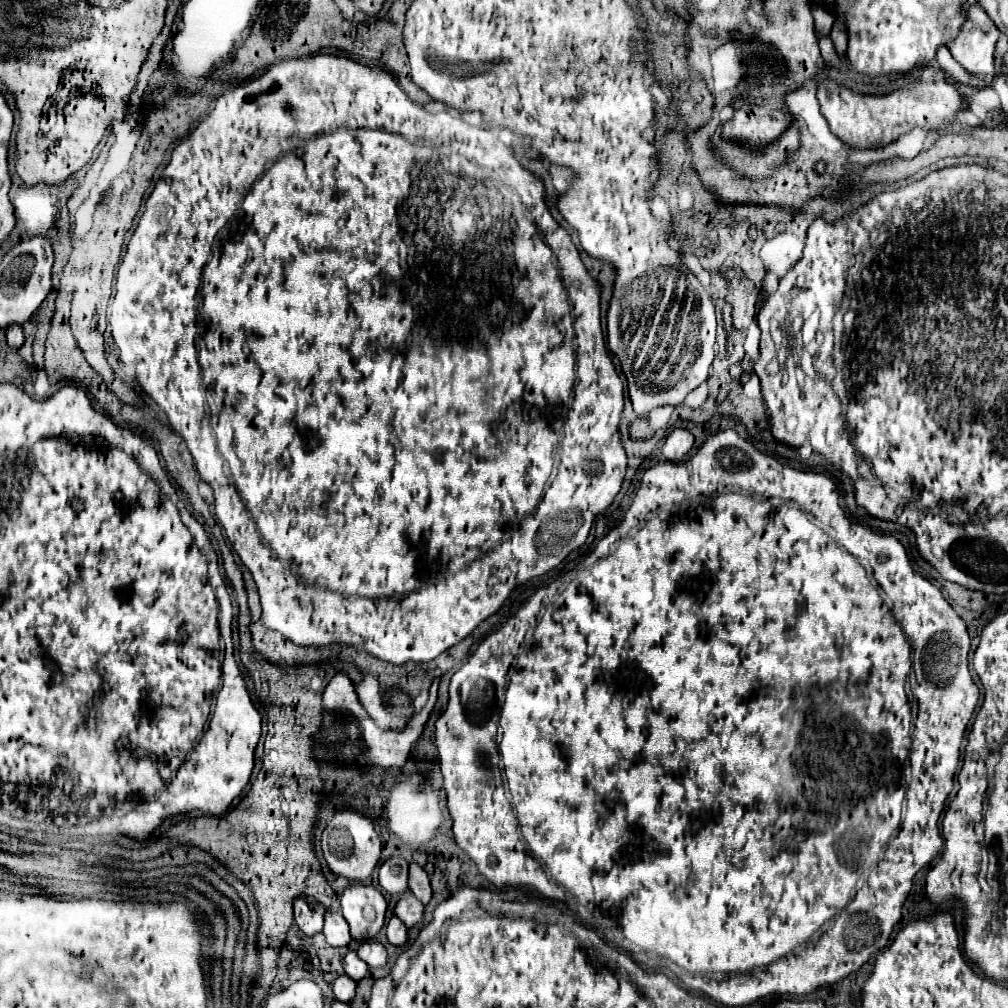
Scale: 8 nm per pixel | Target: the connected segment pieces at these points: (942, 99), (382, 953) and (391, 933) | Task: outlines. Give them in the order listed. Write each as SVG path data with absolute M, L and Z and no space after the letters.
M821 78L817 82L817 98L821 104L821 114L827 120L831 132L847 146L847 148L867 148L881 150L893 142L897 142L903 134L913 128L929 128L941 130L951 124L959 112L969 110L969 98L965 98L953 84L935 82L935 84L913 84L903 90L897 90L889 96L869 96L851 92L843 85Z
M375 940L361 944L357 954L361 960L365 960L369 964L369 968L383 968L387 964L387 950L383 944L379 944Z
M393 916L387 924L387 938L393 946L405 946L407 944L407 926L401 924L401 920L397 920L397 916Z

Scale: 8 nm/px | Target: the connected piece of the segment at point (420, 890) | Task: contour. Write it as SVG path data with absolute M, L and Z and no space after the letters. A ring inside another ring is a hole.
M411 862L409 864L409 888L411 892L423 902L423 904L429 904L431 900L431 882L429 882L429 876L427 872L417 864L417 862Z

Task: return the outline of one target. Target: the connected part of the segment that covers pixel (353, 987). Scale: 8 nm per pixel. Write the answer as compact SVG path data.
M339 976L333 982L333 996L339 1002L351 1002L357 994L357 982L351 980L349 976Z

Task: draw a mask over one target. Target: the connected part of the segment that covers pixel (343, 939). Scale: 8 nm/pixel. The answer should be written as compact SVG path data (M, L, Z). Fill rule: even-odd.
M329 910L325 914L325 928L323 928L323 934L325 934L325 940L335 946L335 948L341 948L341 946L349 946L351 944L351 936L349 936L349 926L345 924L345 918L341 916L341 912L335 912L335 910Z

